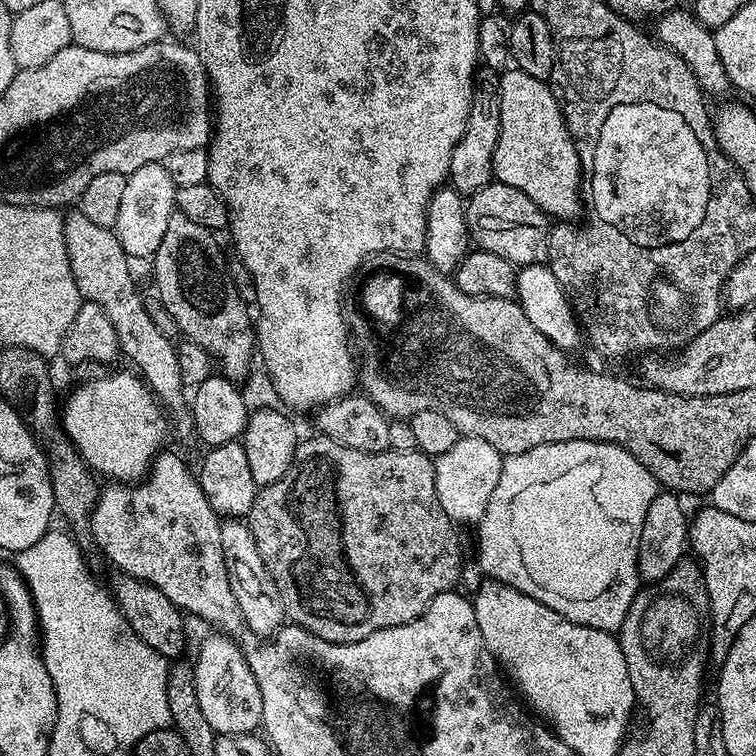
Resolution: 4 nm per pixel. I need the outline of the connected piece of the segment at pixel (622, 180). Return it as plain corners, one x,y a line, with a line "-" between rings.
644,105
635,108
623,108
623,110
616,111
615,115
612,115
611,119
605,124
603,137
600,140
599,152
597,152
594,164
595,181
588,185
588,192
592,196
594,206
593,213
596,218
604,216
606,220
614,222
616,226
620,226
624,232
628,232
640,244
660,244
660,242
668,242
668,240
674,240
674,238
682,238
684,234
688,234
698,224
702,210
704,210
704,202
709,198
708,170
708,152
688,132
688,128
684,126
683,121
680,121
680,117
676,117
672,112
664,111
662,108
645,107

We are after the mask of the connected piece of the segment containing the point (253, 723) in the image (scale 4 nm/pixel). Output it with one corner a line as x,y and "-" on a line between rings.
227,634
209,635
201,644
204,645
200,653
194,656
194,667
198,703
202,705
202,714
206,714
206,722
210,722
217,734
256,732
262,724
262,694
244,651

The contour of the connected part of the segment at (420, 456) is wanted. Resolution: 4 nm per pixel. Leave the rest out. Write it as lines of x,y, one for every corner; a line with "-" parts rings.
331,435
312,436
309,440
301,439
297,443
290,470
286,470
286,474
282,474
278,482
263,485
257,491
254,506
247,514
246,523
254,534
254,542
258,546
258,554
262,554
262,562
266,562
266,570
270,570
278,586
278,594
282,594
285,617
291,623
318,634
318,638
326,638
326,642
335,644
358,642
378,630
402,626
406,622
416,620
428,609
430,602
438,598
438,594
446,594
457,587
460,571
464,568
464,552
460,549
457,525
448,517
446,510
442,510
442,502
438,502
436,466
433,457
426,456
419,450
363,452
338,443

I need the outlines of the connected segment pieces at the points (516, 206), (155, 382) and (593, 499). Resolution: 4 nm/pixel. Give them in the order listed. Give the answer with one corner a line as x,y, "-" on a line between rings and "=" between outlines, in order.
499,182
488,184
467,197
468,235
477,249
498,254
514,266
543,264
548,258
549,217
522,190
=
79,210
72,211
64,216
64,237
70,270
81,297
87,303
97,304
102,306
102,310
106,310
106,318
110,318
114,334
118,334
121,353
126,360
128,356
130,363
136,364
132,365
135,371
156,393
157,400
170,417
170,428
174,436
180,440
192,440
196,436
196,428
192,406
182,380
182,370
178,366
176,344
168,341
167,334
152,321
143,298
136,293
130,257
124,252
113,229
95,225
=
573,442
570,444
543,444
534,446
534,450
526,450
522,454
504,457
502,474
498,478
498,486
494,486
494,494
490,494
490,502
478,525
480,531
480,568
485,577
501,584
509,584
514,590
542,602
542,606
550,606
562,618
575,624
590,626
594,630
602,630
613,634
619,633
622,622
641,591
642,581
638,574
638,546
642,534
642,522
646,518
646,510
650,510
650,502
654,502
658,485
656,479
622,446
607,442

